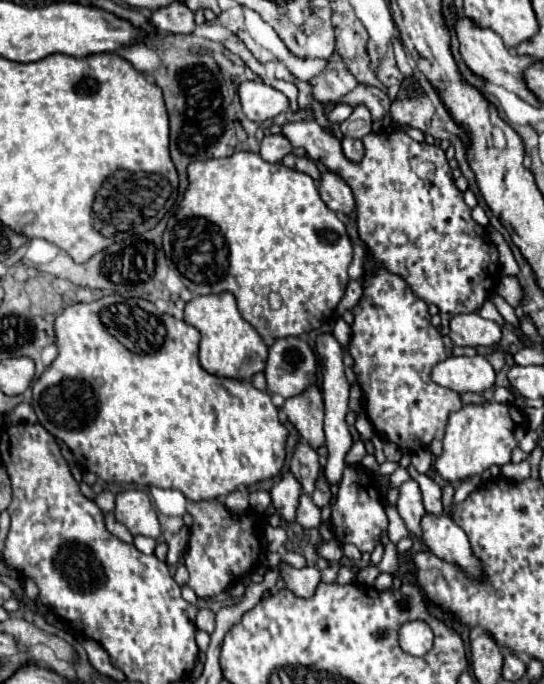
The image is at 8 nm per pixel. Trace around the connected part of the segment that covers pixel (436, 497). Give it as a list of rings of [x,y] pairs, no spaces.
[[[419,473],[419,477],[415,477],[415,481],[421,487],[425,511],[439,515],[443,511],[443,505],[441,505],[441,487],[433,479],[429,479],[427,475],[421,475],[421,473]]]

